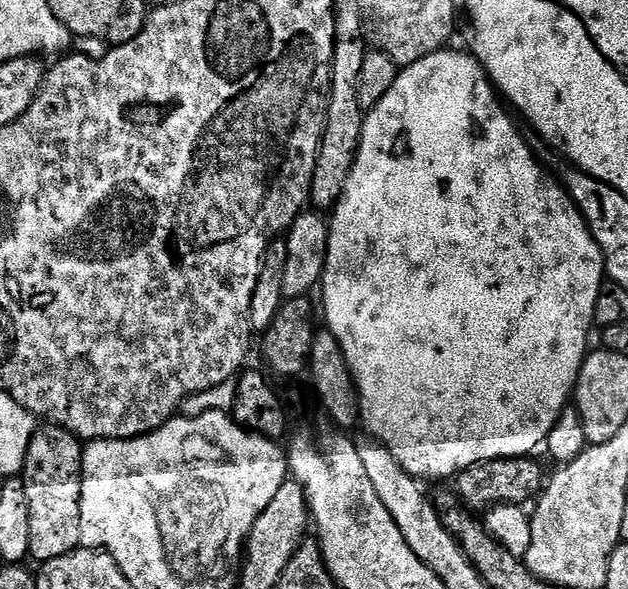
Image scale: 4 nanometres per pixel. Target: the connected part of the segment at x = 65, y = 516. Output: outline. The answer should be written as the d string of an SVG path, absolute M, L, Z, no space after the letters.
M44 424L32 435L22 477L26 484L26 500L30 503L30 555L43 564L71 554L80 546L82 520L82 472L84 446L81 439L63 426Z

